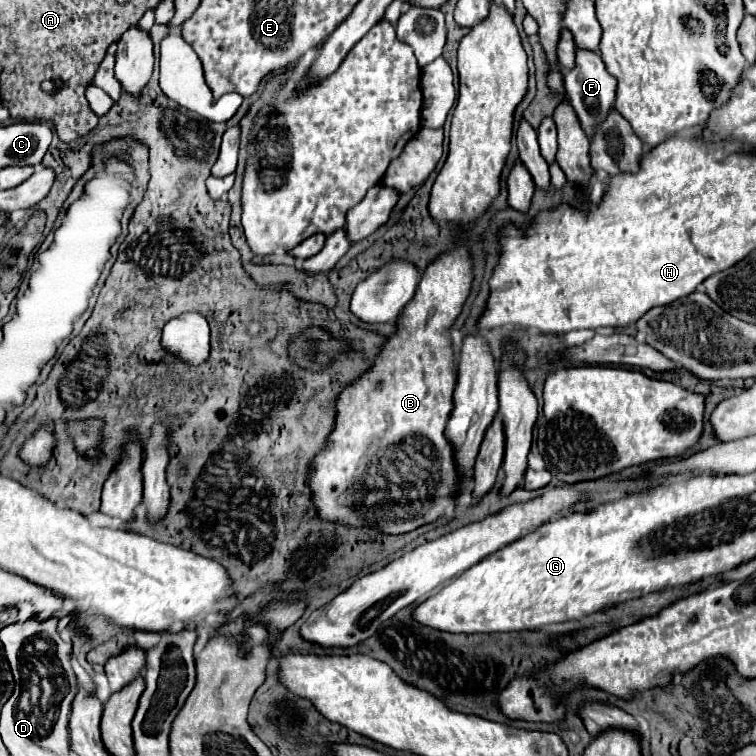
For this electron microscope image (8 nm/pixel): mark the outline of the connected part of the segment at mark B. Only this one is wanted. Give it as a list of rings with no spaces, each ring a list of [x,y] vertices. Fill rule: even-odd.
[[[455,249],[429,265],[415,297],[405,305],[397,319],[399,333],[383,347],[375,365],[337,399],[339,425],[329,437],[329,445],[315,457],[309,477],[319,515],[329,521],[341,521],[353,527],[375,527],[381,533],[409,533],[453,507],[457,473],[453,467],[453,449],[443,435],[447,417],[453,409],[453,351],[445,337],[453,319],[459,315],[471,287],[471,265],[467,249]]]

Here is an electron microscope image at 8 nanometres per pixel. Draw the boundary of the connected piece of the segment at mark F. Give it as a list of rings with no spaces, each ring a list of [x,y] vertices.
[[[575,49],[575,67],[571,71],[567,71],[565,75],[565,91],[569,97],[569,103],[573,105],[587,137],[593,137],[595,133],[595,125],[607,115],[607,109],[613,107],[615,101],[615,77],[611,77],[605,69],[605,63],[599,55],[599,51],[589,51],[589,49]]]

